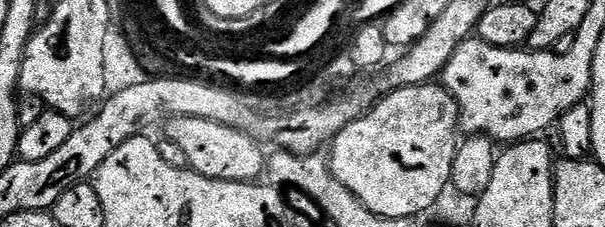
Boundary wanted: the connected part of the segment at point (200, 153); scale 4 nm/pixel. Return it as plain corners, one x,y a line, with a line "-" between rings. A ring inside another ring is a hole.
178,116
168,121
168,139
180,146
189,159
189,168
212,180
241,182
247,184
258,179
266,171
267,156
261,153
262,145
248,131
241,128
223,126
203,118
-
261,147
261,148
260,148

